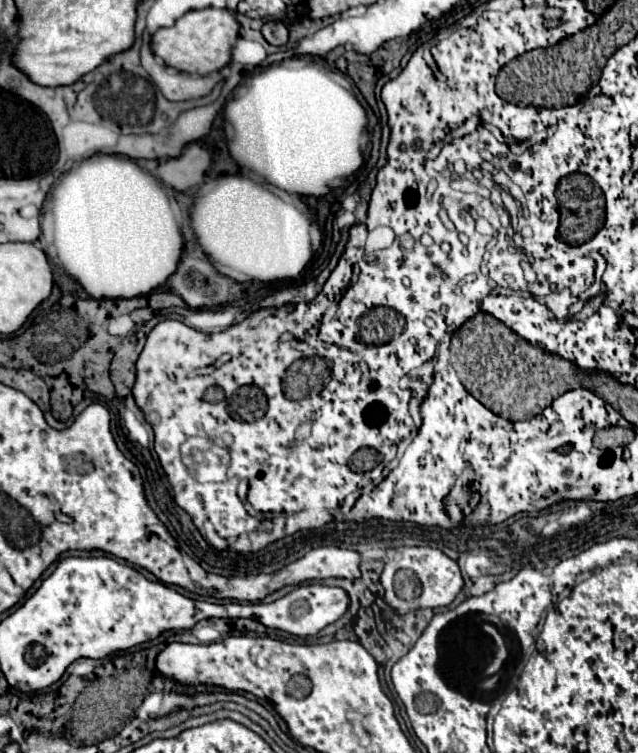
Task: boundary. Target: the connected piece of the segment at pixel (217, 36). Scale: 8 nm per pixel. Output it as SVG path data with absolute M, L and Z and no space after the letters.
M201 9L189 11L175 21L173 27L159 29L151 39L151 49L165 65L185 73L209 75L231 63L231 49L239 37L239 23L229 9Z

